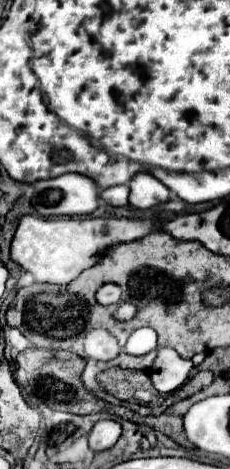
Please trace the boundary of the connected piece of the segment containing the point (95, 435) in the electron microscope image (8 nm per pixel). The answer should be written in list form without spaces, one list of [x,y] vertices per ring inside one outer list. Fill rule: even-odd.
[[[105,419],[93,425],[89,433],[89,447],[93,451],[105,451],[111,449],[119,437],[121,437],[121,425],[113,419]]]

